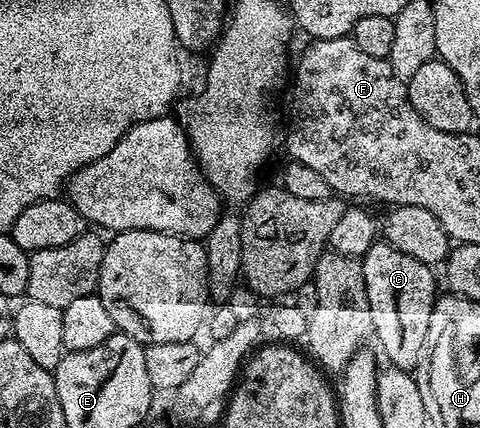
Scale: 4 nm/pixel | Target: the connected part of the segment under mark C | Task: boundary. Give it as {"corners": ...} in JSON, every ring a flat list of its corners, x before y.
{"corners":[[378,242,376,244,373,244,371,246,371,250,367,250,367,254,365,256,360,257,360,262,361,262,361,265,363,266,363,282,367,282,367,302,371,302,371,322,373,323,373,336,375,337,375,340,378,340,378,342,381,343,382,349,380,348,380,351,383,353,383,356,384,356,383,351,385,351,385,356,387,359,389,359,386,361,388,361,388,363,390,365,392,365,392,367,403,368,406,370,416,369,416,367,415,367,416,364,420,365,423,360,423,353,425,351,425,343,427,342,427,330,431,326,431,318,433,317,433,305,436,304,439,299,439,291,437,292,437,280,435,277,433,277,434,269,432,267,430,267,430,265,424,264,423,262,419,262,415,258,411,258,411,254,403,254,403,250,395,250,387,242]]}

